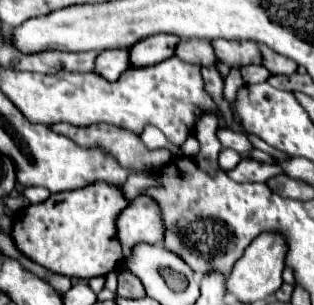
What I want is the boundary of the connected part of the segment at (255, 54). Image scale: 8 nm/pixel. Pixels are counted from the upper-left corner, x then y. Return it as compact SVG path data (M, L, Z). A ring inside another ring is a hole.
M211 42L219 62L225 62L231 68L241 68L249 64L263 64L261 50L255 42Z

